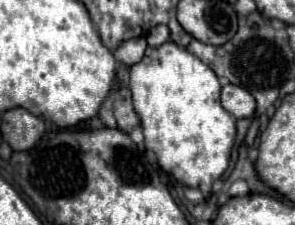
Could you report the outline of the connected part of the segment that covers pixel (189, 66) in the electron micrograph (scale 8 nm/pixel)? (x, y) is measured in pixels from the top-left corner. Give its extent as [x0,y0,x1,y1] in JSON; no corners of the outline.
[129,42,235,196]

